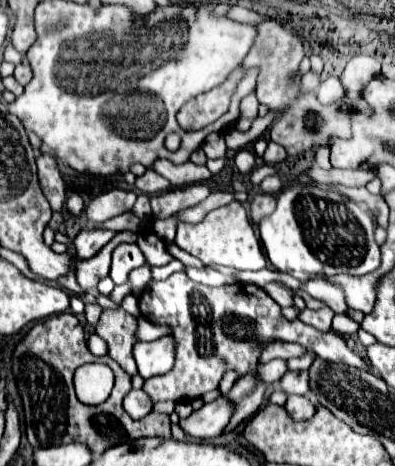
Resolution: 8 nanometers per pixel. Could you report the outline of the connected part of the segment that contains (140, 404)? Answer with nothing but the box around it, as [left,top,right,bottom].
[124,390,152,420]

